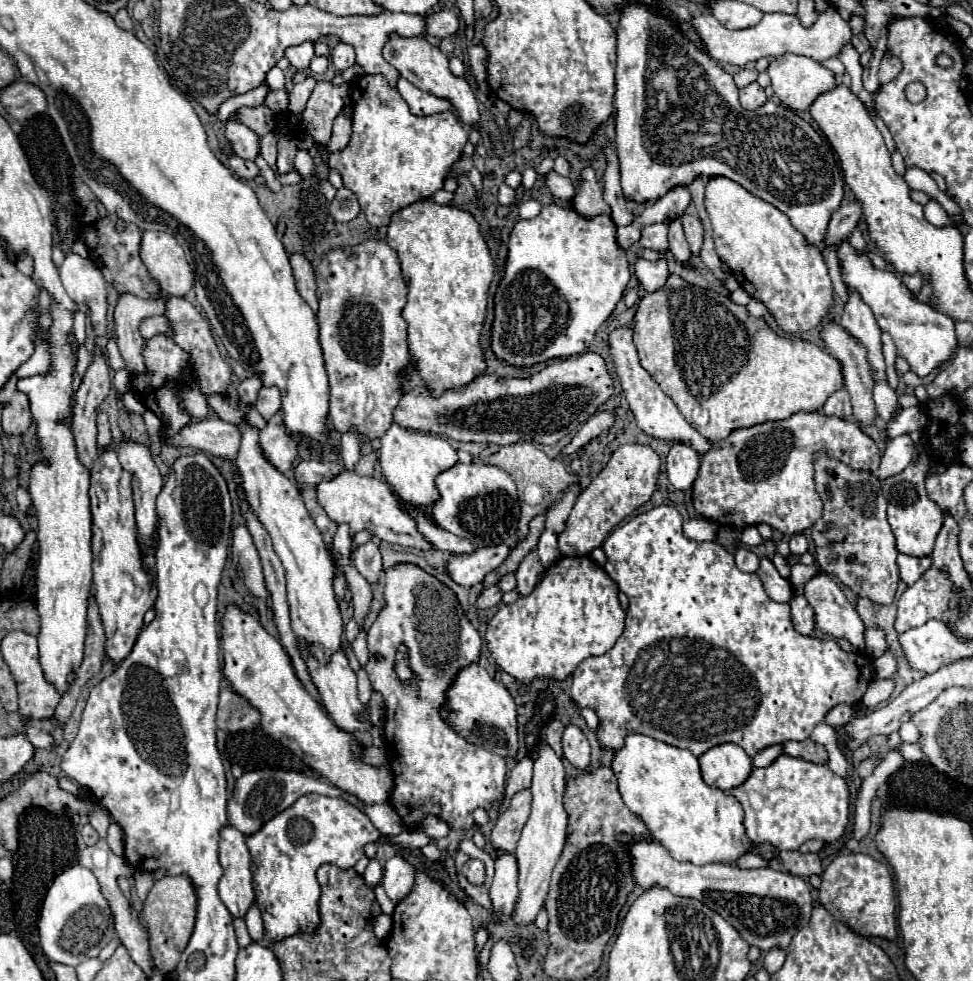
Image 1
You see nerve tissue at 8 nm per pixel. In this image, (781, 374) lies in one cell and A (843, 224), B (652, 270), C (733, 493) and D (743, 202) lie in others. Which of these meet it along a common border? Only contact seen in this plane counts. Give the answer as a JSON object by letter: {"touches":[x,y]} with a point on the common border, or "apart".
{"A":"apart","B":{"touches":[660,287]},"C":{"touches":[767,422]},"D":{"touches":[787,334]}}

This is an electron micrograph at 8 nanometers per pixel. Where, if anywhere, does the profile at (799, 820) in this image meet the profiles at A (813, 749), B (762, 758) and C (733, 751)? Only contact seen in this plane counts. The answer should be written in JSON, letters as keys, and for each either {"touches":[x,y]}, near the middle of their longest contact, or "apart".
{"A":{"touches":[805,759]},"B":{"touches":[770,763]},"C":{"touches":[743,782]}}

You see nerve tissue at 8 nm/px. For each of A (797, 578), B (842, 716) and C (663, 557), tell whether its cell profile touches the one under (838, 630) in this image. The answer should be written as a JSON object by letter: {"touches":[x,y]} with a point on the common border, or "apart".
{"A":{"touches":[806,583]},"B":"apart","C":{"touches":[858,652]}}

